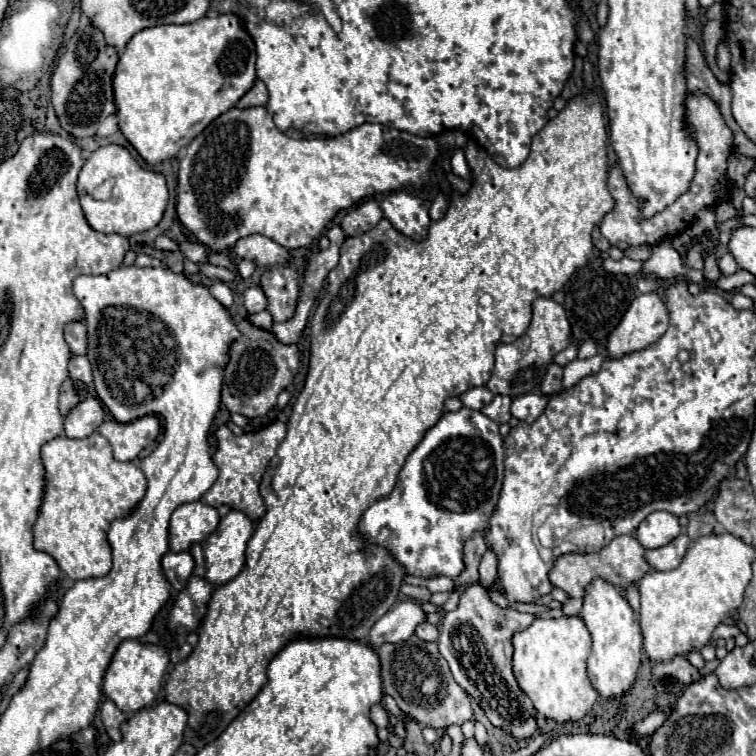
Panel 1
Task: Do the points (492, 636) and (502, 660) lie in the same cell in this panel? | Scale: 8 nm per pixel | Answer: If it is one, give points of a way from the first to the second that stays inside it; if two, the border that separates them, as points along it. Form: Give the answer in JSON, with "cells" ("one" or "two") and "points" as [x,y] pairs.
{"cells":"one","points":[[491,650]]}

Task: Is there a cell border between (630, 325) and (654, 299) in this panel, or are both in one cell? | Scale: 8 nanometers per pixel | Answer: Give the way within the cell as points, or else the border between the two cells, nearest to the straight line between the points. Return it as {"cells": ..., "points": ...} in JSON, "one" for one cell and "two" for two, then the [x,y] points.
{"cells":"one","points":[[630,324],[636,322],[658,306]]}

